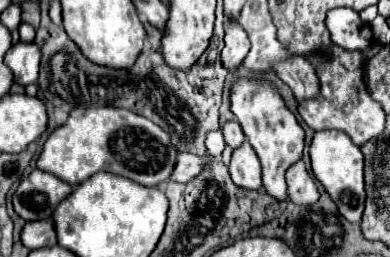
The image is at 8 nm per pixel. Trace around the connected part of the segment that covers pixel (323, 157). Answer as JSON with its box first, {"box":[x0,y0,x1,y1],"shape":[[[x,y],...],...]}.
{"box":[311,130,365,222],"shape":[[[341,130],[315,132],[311,142],[311,168],[323,188],[329,192],[339,208],[339,214],[349,222],[361,222],[365,208],[365,182],[363,182],[363,154],[353,140]]]}

